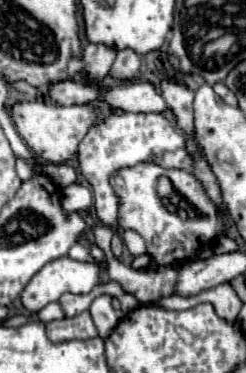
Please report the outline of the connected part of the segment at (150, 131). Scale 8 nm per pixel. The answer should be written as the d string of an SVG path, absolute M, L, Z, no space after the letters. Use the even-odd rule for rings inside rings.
M124 113L110 115L96 123L78 145L78 169L80 175L90 183L94 193L94 207L102 223L116 225L118 217L118 195L110 185L112 173L138 163L156 163L166 169L184 169L194 173L194 159L188 153L188 135L180 131L164 115L156 113Z

